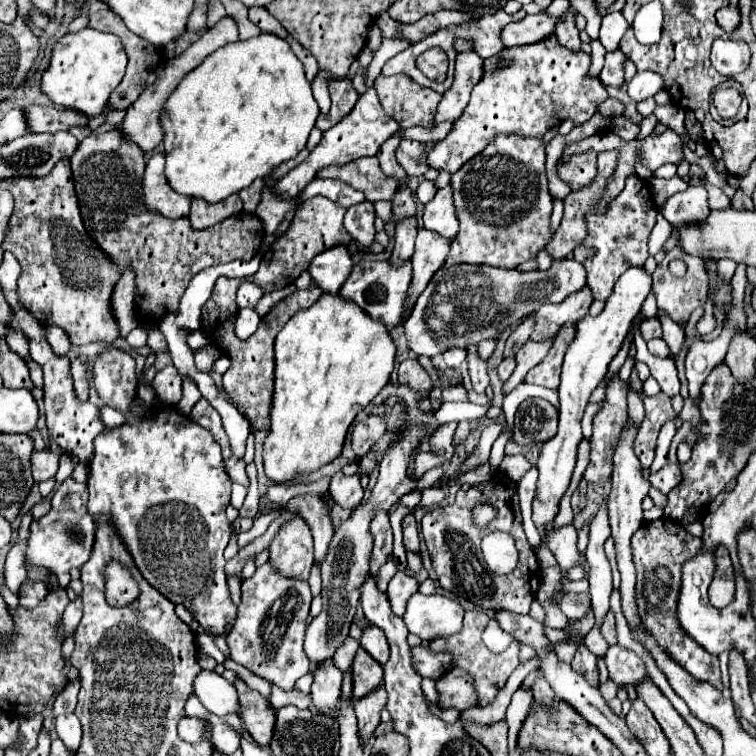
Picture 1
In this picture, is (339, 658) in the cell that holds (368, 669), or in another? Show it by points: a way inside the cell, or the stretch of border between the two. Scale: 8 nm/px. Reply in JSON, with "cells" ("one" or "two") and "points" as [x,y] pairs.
{"cells":"two","points":[[350,669],[350,665],[352,665],[354,655],[357,653],[357,650],[360,647]]}

